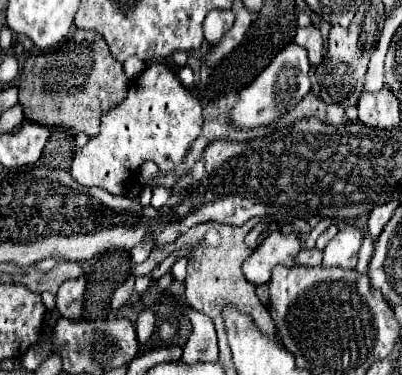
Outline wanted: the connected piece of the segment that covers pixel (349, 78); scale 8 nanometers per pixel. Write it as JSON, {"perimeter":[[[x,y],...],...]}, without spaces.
{"perimeter":[[[355,17],[347,29],[337,25],[331,27],[329,39],[327,39],[327,51],[323,55],[321,65],[315,71],[317,81],[321,85],[321,99],[325,99],[325,103],[339,103],[343,107],[355,105],[357,95],[363,89],[367,63],[373,49],[377,47],[383,23],[385,23],[385,17]]]}

